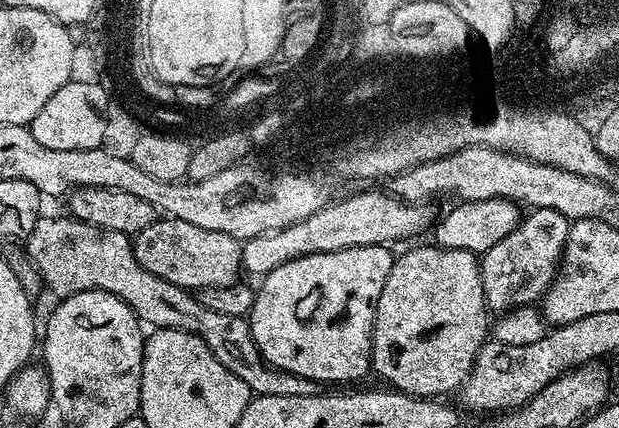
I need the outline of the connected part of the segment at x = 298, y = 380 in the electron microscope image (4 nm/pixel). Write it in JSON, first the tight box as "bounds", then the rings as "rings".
{"bounds":[25,217,321,397],"rings":[[[41,217],[35,222],[35,228],[27,234],[25,246],[27,255],[31,258],[28,259],[30,266],[35,268],[42,286],[47,286],[55,297],[86,291],[113,293],[121,297],[121,301],[133,309],[140,324],[148,328],[172,327],[200,335],[217,361],[221,361],[229,373],[237,373],[237,377],[249,385],[252,396],[309,397],[320,394],[321,385],[317,381],[282,371],[263,360],[263,354],[251,336],[250,322],[244,316],[229,317],[229,313],[205,309],[205,305],[201,305],[188,288],[173,285],[149,273],[149,269],[141,269],[130,234],[113,232],[72,217]]]}

